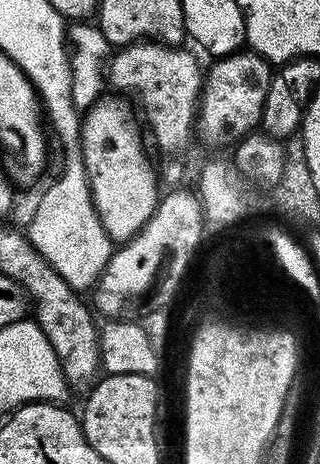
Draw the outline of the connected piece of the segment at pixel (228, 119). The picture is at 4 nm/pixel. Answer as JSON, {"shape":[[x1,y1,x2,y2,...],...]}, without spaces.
{"shape":[[252,50,235,52,231,56,214,59,212,63,203,76,195,121,196,131,205,140,248,136,261,123,261,112,271,79,271,65]]}

